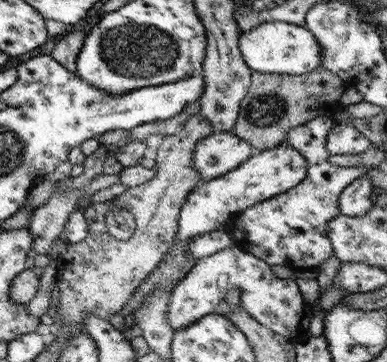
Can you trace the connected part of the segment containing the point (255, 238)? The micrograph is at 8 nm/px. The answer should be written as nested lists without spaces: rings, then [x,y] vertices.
[[[316,116],[286,133],[282,143],[294,148],[306,158],[306,173],[302,181],[288,191],[254,203],[244,211],[234,213],[227,223],[231,240],[238,249],[251,253],[269,266],[280,266],[293,271],[316,268],[333,255],[327,236],[327,224],[338,213],[338,196],[353,180],[366,174],[364,166],[339,167],[326,162],[325,136],[337,122],[336,118]]]

